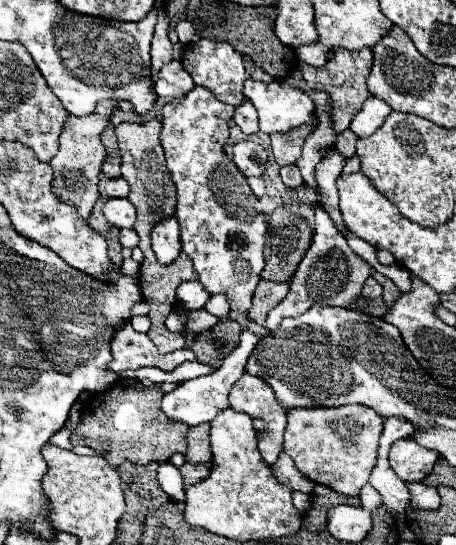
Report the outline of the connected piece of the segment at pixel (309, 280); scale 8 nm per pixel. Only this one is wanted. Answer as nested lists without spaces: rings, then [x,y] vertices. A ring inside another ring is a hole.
[[[321,206],[315,208],[315,236],[313,236],[313,244],[307,250],[305,258],[301,260],[301,264],[297,266],[297,270],[295,270],[295,274],[291,278],[289,294],[283,298],[281,304],[277,304],[269,312],[267,328],[269,330],[277,328],[281,318],[299,316],[305,310],[309,310],[313,304],[319,304],[319,306],[343,306],[343,304],[353,302],[361,294],[361,288],[363,288],[365,280],[371,274],[373,274],[373,266],[367,264],[361,256],[357,256],[349,248],[347,240],[337,232],[337,228],[333,226],[333,222],[327,216],[327,212]]]

